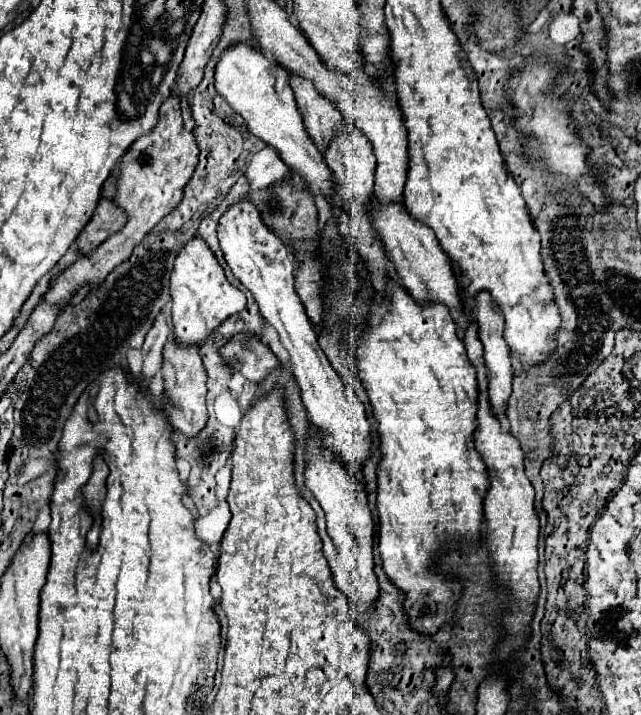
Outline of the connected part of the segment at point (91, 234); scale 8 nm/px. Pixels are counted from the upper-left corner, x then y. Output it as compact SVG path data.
M102 198L92 218L84 226L82 234L78 236L76 250L82 254L90 254L104 242L104 238L118 232L124 224L126 224L126 214L116 204L112 204L108 198Z

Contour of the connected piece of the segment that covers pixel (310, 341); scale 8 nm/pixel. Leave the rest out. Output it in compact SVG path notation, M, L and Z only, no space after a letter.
M242 196L238 202L234 202L224 212L224 216L218 222L218 240L220 240L220 248L224 252L226 264L230 266L232 274L252 292L252 296L254 296L254 300L260 308L260 314L278 330L280 342L290 354L290 368L292 368L292 374L294 374L294 378L300 386L302 404L308 410L310 422L314 422L320 430L326 430L328 446L334 450L336 458L342 458L342 462L346 462L346 464L354 462L352 474L354 474L354 478L360 480L360 468L370 454L370 422L366 420L364 414L358 414L358 410L348 410L348 402L346 402L346 396L344 396L344 384L338 378L338 374L334 372L334 368L330 366L324 352L320 350L318 340L316 340L318 334L316 334L310 318L306 316L306 310L304 310L304 306L302 306L302 302L300 302L300 298L294 290L294 260L290 262L286 244L268 226L264 226L258 208L252 204L252 200L248 196Z

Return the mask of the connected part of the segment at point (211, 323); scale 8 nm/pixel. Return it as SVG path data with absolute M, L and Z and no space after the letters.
M194 236L188 240L178 252L170 276L170 296L172 296L172 322L174 322L174 338L182 344L202 344L208 334L224 322L228 316L240 312L246 306L246 296L238 288L234 288L226 276L222 266L218 264L214 252L208 244Z

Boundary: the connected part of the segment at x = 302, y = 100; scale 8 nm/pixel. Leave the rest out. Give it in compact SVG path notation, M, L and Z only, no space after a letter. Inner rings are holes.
M292 74L290 86L302 110L306 130L310 130L310 138L314 138L314 142L318 142L318 148L324 152L334 138L334 132L344 130L344 124L340 124L342 112L338 110L338 104L322 96L312 80L306 80L298 74Z

